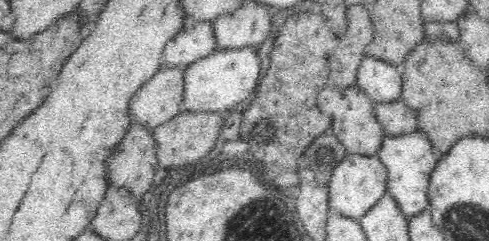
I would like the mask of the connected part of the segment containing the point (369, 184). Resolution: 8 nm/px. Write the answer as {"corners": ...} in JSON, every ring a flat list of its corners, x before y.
{"corners":[[347,153,341,163,333,167,326,187,329,193,329,211,357,219,361,214,367,213,381,199,380,197,385,195,387,171,376,156]]}

